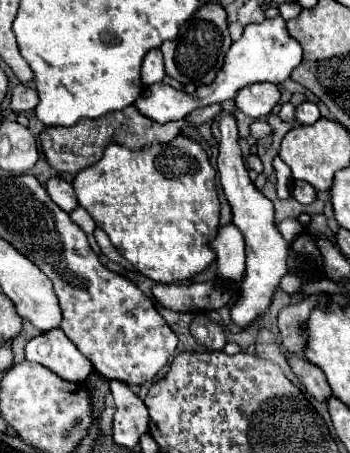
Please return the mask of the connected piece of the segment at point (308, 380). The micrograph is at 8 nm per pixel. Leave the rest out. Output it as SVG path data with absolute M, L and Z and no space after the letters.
M290 354L288 362L308 394L312 394L318 402L328 402L332 398L332 390L328 386L328 380L318 366L310 364L308 360L304 360L302 356L296 356L296 354Z

